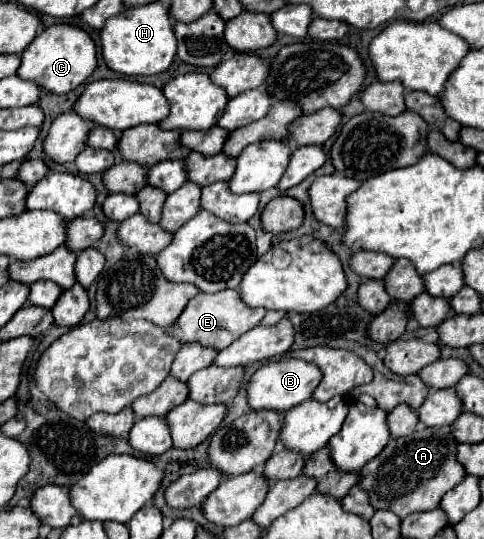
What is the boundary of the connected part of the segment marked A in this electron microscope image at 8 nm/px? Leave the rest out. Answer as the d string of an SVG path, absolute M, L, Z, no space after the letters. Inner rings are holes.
M419 427L413 435L391 439L385 449L359 471L361 479L357 485L369 495L373 509L391 509L399 519L411 513L431 511L439 505L441 497L465 477L465 471L455 461L455 447L457 441L453 441L449 427Z

